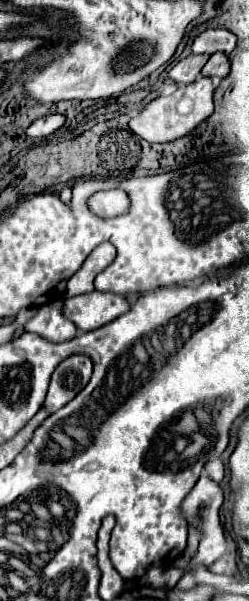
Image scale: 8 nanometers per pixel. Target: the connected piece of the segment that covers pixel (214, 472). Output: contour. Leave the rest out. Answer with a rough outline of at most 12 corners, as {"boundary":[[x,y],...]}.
{"boundary":[[220,459],[208,461],[204,469],[212,481],[222,481],[224,465]]}

